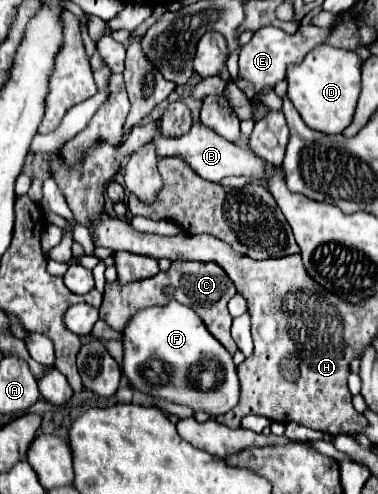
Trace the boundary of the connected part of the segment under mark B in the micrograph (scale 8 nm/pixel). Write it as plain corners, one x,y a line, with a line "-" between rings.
193,124
193,128
179,136
179,138
165,138
161,132
155,134
153,138
155,148
157,148
157,156
179,156
183,158
201,178
211,180
211,182
219,182
225,176
245,176
251,182
263,182
265,180
265,162
261,158
257,158
253,152
231,144
229,140
225,140
223,136
219,136
217,132
213,132
211,128
207,128
205,124

